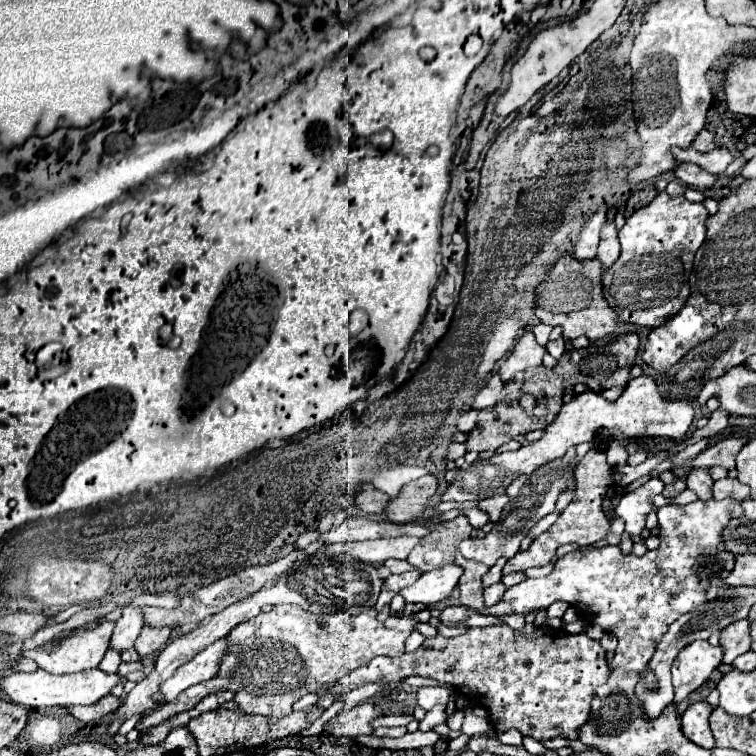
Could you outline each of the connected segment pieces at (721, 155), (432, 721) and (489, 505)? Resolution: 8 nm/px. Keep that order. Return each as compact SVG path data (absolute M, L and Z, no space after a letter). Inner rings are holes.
M676 148L674 150L674 156L678 156L678 162L692 162L692 164L698 164L698 166L702 166L704 170L708 170L708 172L712 172L712 174L720 174L720 172L724 172L730 164L732 164L732 160L736 158L730 150L726 150L726 148L714 148L714 150L710 150L710 152L696 152L694 148L686 148L686 150L682 150L682 148Z
M432 708L426 718L420 722L420 730L422 732L428 732L432 728L436 728L438 724L444 724L446 722L446 710L444 708Z
M498 494L498 496L494 496L494 498L480 500L478 508L480 508L480 510L486 510L486 512L490 514L490 520L492 520L492 522L498 522L498 520L502 518L502 512L504 512L504 508L506 508L508 502L510 502L508 494Z

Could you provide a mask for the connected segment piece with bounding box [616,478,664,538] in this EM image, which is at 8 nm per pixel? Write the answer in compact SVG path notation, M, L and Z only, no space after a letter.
M650 478L644 486L624 494L616 506L616 516L620 516L626 522L626 534L638 536L644 530L646 524L646 516L652 510L652 504L648 502L648 498L652 494L660 494L664 488L664 484L658 478Z

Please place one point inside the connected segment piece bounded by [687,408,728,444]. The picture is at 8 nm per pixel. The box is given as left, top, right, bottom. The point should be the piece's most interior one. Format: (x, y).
(718, 421)

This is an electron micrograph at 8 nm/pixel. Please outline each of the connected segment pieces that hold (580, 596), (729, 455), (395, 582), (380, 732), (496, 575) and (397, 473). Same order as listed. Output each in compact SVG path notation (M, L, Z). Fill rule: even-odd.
M724 498L724 500L696 500L686 506L666 504L658 508L658 522L660 522L660 536L662 544L654 552L646 552L642 558L620 552L620 546L604 546L590 552L570 552L562 556L554 570L544 578L526 578L524 582L508 588L504 598L492 606L484 606L476 612L480 614L496 614L496 616L510 616L510 614L528 614L534 610L548 608L556 600L564 600L578 610L578 616L588 624L598 624L606 632L612 632L618 638L618 648L614 658L610 660L610 670L624 670L624 672L642 672L654 654L654 644L662 638L666 628L678 620L682 614L696 610L698 606L706 604L708 600L718 598L726 590L726 578L734 568L736 554L724 548L722 532L730 522L730 506L740 504L738 500Z
M726 438L726 440L720 440L716 442L714 446L708 446L702 454L698 454L694 460L692 460L692 466L706 466L706 468L712 468L712 466L724 466L726 470L734 468L734 458L738 454L738 450L742 448L742 444L746 442L746 438Z
M410 570L410 572L404 572L404 574L398 574L398 576L388 576L386 580L384 580L384 586L382 586L382 602L378 602L378 610L382 610L382 606L394 596L394 594L398 594L402 588L406 588L406 586L412 586L418 578L420 578L420 574L422 572L418 572L418 570Z
M378 727L373 731L374 736L399 738L407 733L406 727Z
M502 558L498 564L494 564L494 566L484 574L484 580L482 580L484 588L486 588L486 586L490 586L490 584L500 582L500 578L502 578L502 568L504 568L504 558Z
M400 466L400 468L392 468L392 470L382 470L380 474L376 474L372 478L372 484L386 492L390 498L396 498L402 488L412 482L412 480L418 480L422 476L430 474L426 468L418 468L418 466Z

